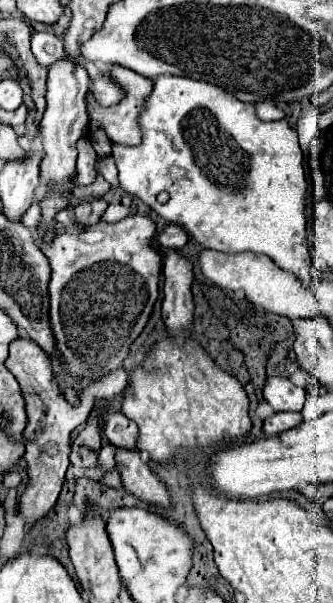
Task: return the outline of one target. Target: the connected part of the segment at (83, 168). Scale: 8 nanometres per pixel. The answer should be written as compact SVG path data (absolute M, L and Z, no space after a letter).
M83 137L77 142L76 148L78 151L76 162L78 177L71 188L72 190L75 187L90 185L96 179L95 161L97 159L97 153L91 141Z

